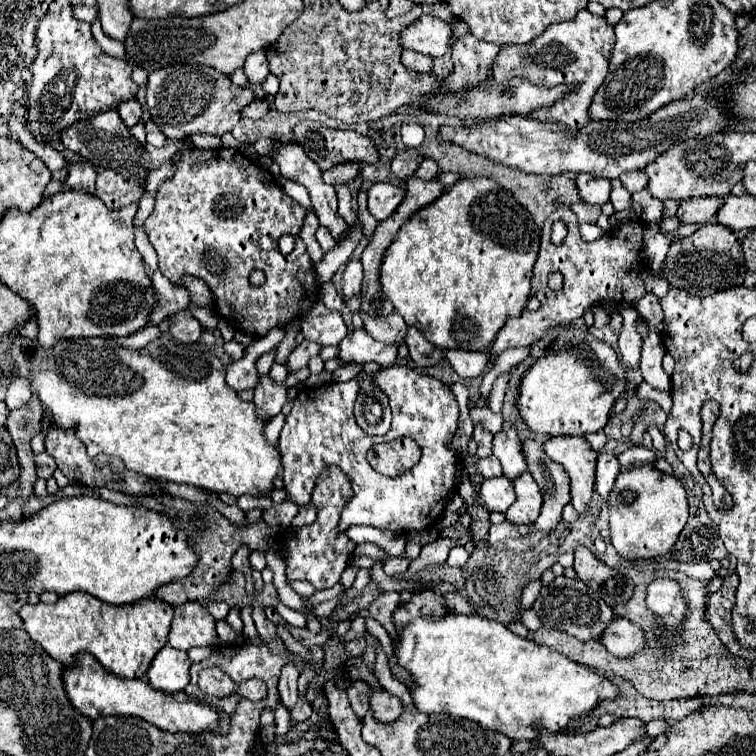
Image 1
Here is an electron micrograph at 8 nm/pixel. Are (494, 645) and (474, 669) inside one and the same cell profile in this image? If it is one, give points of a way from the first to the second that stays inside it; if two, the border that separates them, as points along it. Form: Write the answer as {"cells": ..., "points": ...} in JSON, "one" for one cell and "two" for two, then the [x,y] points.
{"cells":"one","points":[[498,660]]}

